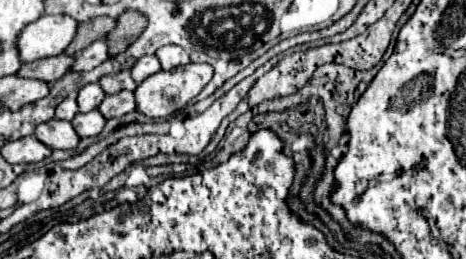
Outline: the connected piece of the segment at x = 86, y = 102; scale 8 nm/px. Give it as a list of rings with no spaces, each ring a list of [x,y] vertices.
[[[86,84],[80,92],[78,92],[78,106],[80,106],[80,112],[90,112],[94,108],[100,106],[102,98],[104,98],[104,90],[100,88],[100,84]]]

